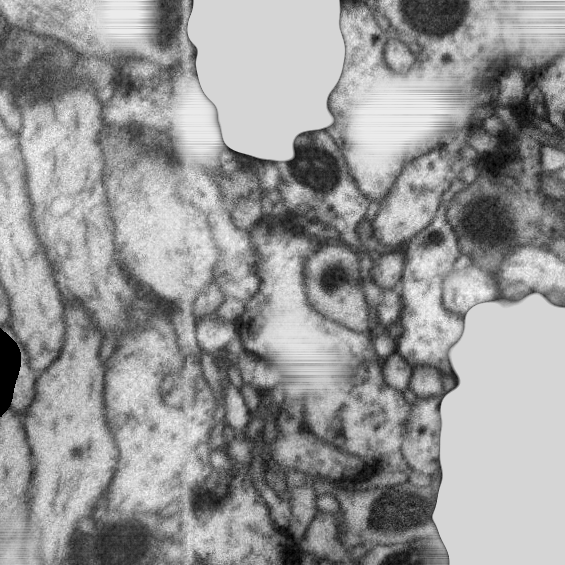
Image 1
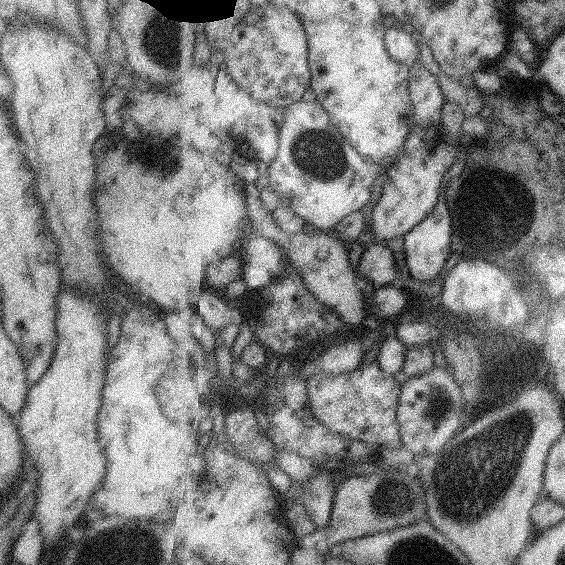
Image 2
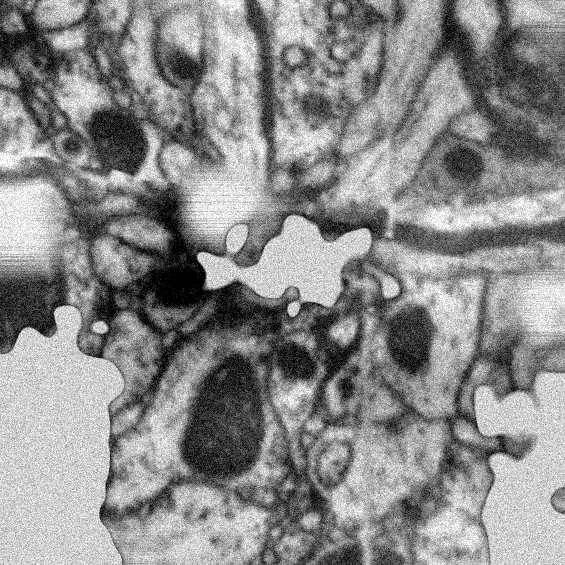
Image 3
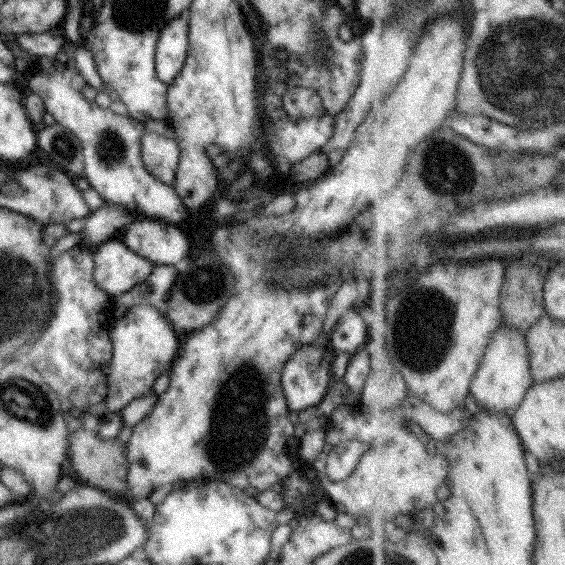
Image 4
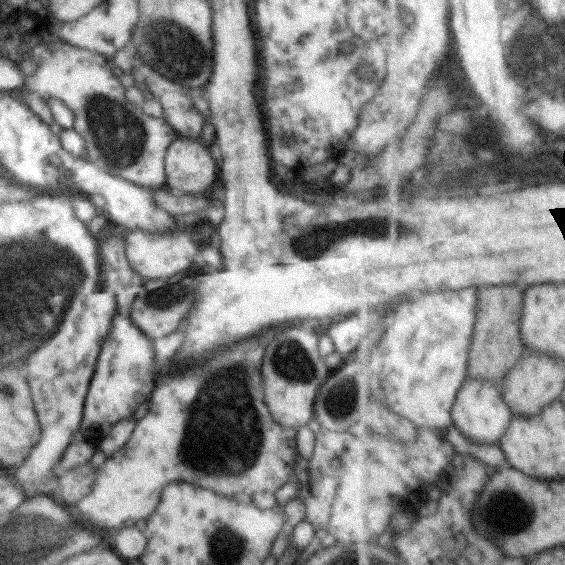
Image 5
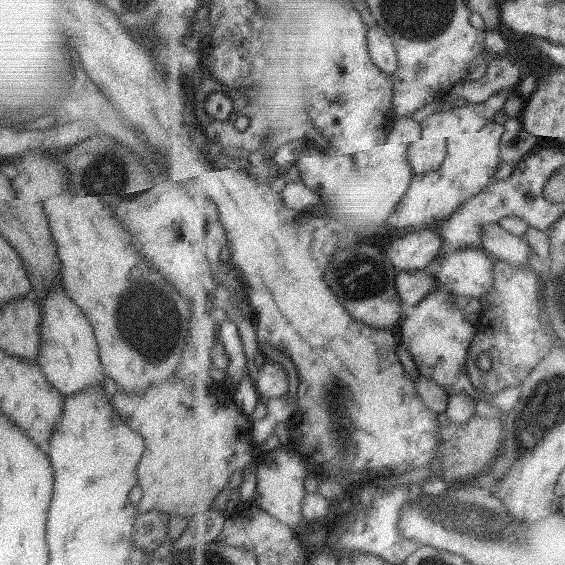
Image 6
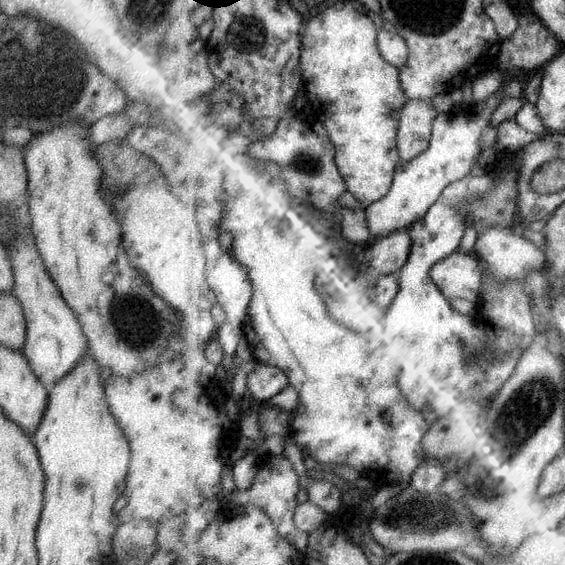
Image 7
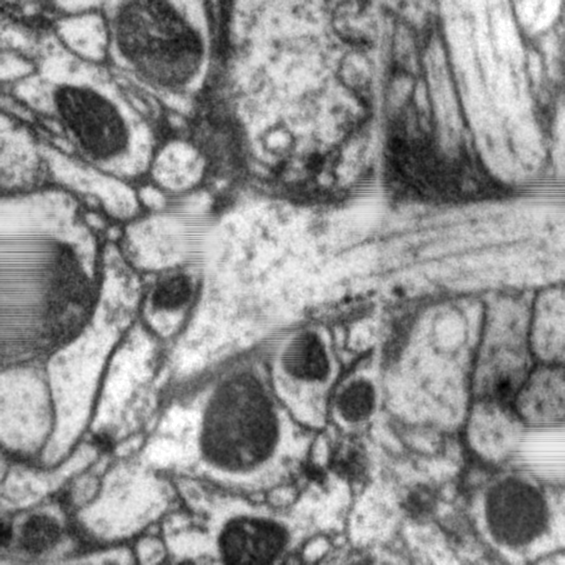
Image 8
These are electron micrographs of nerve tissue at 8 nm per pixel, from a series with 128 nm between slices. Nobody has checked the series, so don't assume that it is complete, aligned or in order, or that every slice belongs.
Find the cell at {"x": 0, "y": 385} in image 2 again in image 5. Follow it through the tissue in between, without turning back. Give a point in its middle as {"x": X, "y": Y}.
{"x": 548, "y": 446}

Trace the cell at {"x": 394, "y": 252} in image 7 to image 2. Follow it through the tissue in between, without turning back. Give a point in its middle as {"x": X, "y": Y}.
{"x": 378, "y": 264}

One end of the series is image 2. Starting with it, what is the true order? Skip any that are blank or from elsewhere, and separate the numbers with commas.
2, 1, 7, 6, 4, 3, 5, 8

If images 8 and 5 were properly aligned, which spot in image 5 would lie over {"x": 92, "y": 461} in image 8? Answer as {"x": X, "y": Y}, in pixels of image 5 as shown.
{"x": 77, "y": 463}

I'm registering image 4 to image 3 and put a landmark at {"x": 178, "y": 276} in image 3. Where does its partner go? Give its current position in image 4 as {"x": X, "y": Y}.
{"x": 190, "y": 278}

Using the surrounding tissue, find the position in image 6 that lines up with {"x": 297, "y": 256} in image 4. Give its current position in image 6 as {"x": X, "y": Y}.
{"x": 280, "y": 255}

